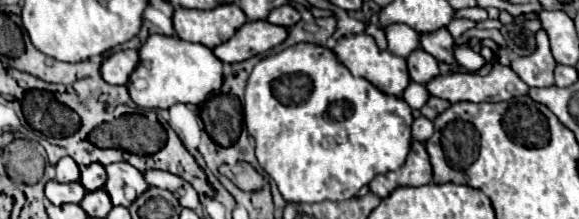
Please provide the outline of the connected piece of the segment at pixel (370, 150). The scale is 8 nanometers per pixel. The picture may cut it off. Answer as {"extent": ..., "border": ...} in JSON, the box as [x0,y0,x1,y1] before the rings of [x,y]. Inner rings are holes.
{"extent":[243,43,413,203],"border":[[[297,43],[261,59],[247,81],[243,111],[247,131],[255,139],[257,161],[289,203],[351,199],[373,175],[401,169],[413,141],[411,107],[399,97],[381,93],[367,79],[355,79],[333,49],[315,43]]]}

